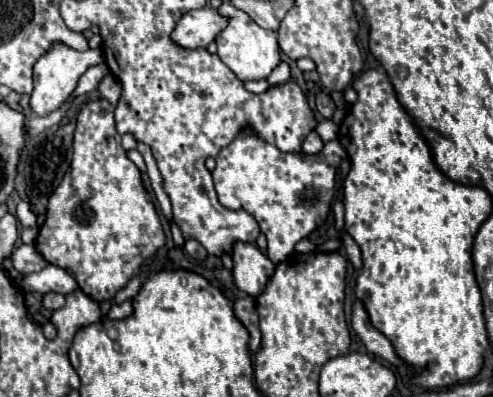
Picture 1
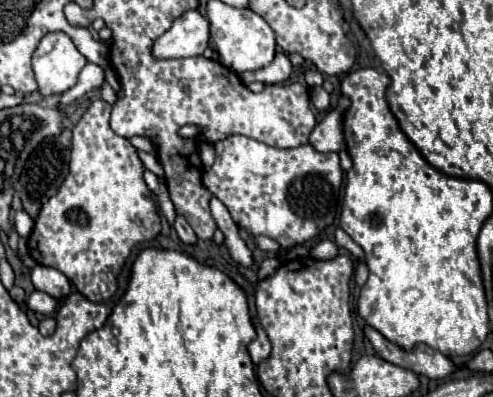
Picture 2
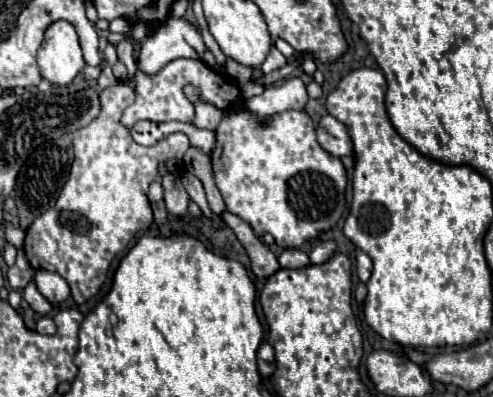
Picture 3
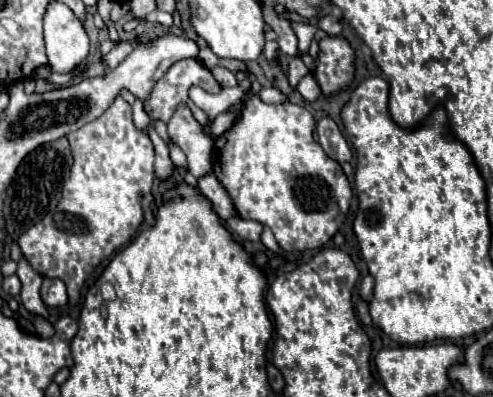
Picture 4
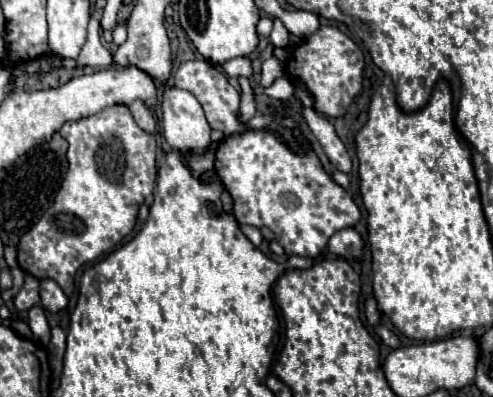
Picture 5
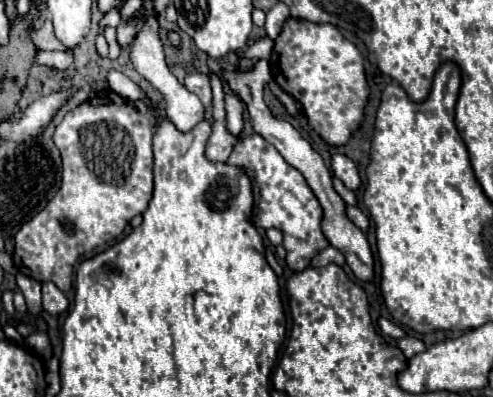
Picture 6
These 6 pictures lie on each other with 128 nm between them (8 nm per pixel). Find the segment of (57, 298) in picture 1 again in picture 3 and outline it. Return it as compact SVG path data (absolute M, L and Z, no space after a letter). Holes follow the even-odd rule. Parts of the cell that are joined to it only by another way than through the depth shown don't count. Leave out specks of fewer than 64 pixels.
M30 282L30 284L24 288L24 300L26 300L26 302L32 306L32 310L38 312L38 314L48 314L48 312L52 310L52 304L38 292L38 288L36 288L34 282Z

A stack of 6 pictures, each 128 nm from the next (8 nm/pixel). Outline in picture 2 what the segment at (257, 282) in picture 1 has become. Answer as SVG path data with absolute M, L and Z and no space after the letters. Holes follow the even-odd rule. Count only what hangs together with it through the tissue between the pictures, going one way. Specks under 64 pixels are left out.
M212 198L210 200L210 210L212 210L212 216L218 224L218 228L222 230L224 234L224 242L228 246L228 252L232 256L234 262L238 262L240 266L246 266L250 268L254 264L254 258L252 258L252 250L246 246L246 242L242 240L240 232L238 232L238 226L234 224L234 220L230 218L230 212L224 208L224 204L220 204L220 200Z

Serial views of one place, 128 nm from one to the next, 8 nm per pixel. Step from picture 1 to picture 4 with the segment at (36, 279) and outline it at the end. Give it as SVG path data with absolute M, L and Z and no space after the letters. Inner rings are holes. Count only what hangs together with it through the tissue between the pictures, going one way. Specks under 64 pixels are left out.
M44 278L42 282L42 300L46 306L66 304L66 284L60 278Z

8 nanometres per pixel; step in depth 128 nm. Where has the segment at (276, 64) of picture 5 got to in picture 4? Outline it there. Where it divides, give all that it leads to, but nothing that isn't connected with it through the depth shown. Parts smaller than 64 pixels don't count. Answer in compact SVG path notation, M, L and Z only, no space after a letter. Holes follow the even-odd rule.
M258 96L246 100L238 120L214 142L214 176L230 194L230 200L244 220L270 226L282 250L312 250L324 246L340 228L352 198L352 188L340 164L324 154L314 140L314 116L296 104L264 104Z

